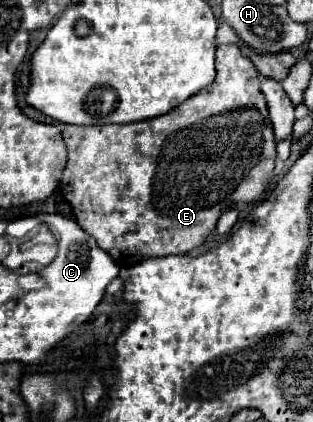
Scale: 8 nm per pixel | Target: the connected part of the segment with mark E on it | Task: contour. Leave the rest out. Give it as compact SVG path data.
M236 44L216 48L216 80L196 92L176 110L134 124L64 126L68 164L60 190L74 210L76 222L96 238L118 266L130 266L146 256L186 254L198 248L216 228L222 212L238 204L260 200L270 182L276 160L276 140L268 118L266 100L260 92L256 66Z

